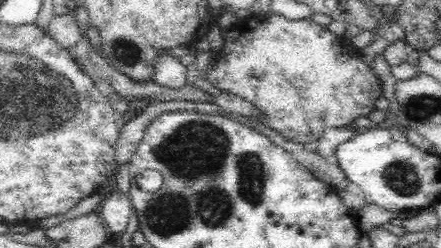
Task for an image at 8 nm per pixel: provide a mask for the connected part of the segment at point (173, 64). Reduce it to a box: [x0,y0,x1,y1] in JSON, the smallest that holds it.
[150,51,187,90]

